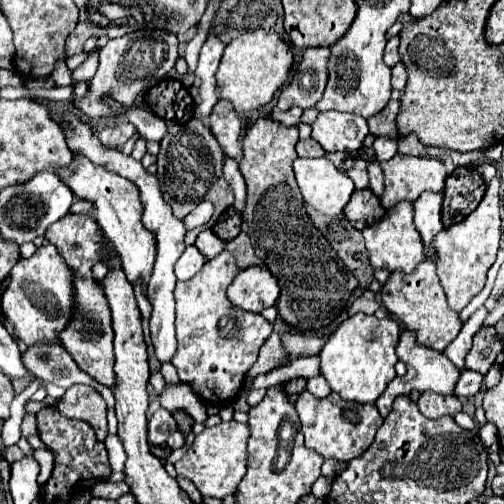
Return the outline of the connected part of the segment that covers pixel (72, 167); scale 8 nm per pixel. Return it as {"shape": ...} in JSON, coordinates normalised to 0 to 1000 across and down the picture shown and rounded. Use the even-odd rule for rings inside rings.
{"shape":[[[143,300],[143,323],[135,331],[119,331],[119,339],[111,339],[111,347],[127,359],[127,367],[143,371],[143,383],[163,395],[163,399],[179,399],[187,407],[187,435],[194,438],[202,462],[210,474],[218,474],[242,514],[242,534],[246,546],[266,562],[274,550],[286,554],[286,573],[290,562],[298,554],[302,542],[302,526],[310,514],[310,474],[302,470],[302,462],[294,454],[286,454],[278,427],[282,427],[282,403],[274,395],[274,379],[270,371],[230,347],[218,343],[210,331],[187,327],[175,312],[167,308],[151,308],[151,300]]]}

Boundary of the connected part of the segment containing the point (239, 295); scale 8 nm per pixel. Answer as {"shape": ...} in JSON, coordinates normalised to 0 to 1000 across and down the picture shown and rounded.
{"shape":[[[504,526],[480,534],[452,569],[452,593],[484,617],[516,621],[540,609],[552,593],[556,569],[544,546],[524,526]]]}

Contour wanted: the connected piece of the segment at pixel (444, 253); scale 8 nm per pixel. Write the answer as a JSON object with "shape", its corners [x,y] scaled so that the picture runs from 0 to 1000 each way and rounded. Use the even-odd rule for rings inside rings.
{"shape":[[[980,351],[960,383],[960,395],[952,399],[952,407],[944,411],[944,419],[937,419],[921,438],[877,454],[873,466],[865,466],[865,474],[857,474],[857,494],[861,506],[841,502],[841,510],[853,518],[861,518],[865,526],[865,542],[877,558],[877,569],[885,577],[889,589],[889,605],[901,617],[917,617],[940,585],[948,585],[960,569],[964,558],[964,538],[972,534],[972,526],[984,514],[984,498],[992,490],[992,355]]]}

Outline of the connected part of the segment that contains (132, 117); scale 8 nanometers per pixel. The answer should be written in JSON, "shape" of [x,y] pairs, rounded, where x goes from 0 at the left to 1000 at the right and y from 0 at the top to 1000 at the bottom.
{"shape":[[[258,212],[246,220],[246,228],[254,232],[254,240],[270,252],[270,260],[290,276],[290,280],[317,280],[333,256],[329,256],[329,240],[310,232],[306,224],[294,224],[286,216],[274,212]]]}

